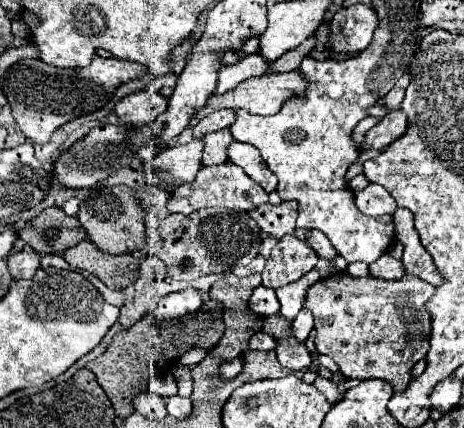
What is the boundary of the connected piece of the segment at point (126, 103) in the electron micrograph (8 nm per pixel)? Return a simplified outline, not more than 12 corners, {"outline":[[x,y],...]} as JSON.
{"outline":[[143,87],[125,95],[115,111],[125,125],[161,115],[167,97]]}

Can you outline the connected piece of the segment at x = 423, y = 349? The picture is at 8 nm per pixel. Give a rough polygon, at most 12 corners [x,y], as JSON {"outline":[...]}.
{"outline":[[319,279],[315,349],[403,391],[429,351],[433,285]]}

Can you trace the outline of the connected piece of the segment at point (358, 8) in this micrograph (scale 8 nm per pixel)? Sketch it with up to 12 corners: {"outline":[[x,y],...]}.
{"outline":[[339,9],[327,31],[331,53],[359,53],[371,43],[377,13]]}

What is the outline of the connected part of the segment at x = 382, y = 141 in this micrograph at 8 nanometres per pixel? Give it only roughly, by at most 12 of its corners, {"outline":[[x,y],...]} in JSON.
{"outline":[[391,111],[365,133],[361,151],[383,151],[405,133],[405,115]]}

